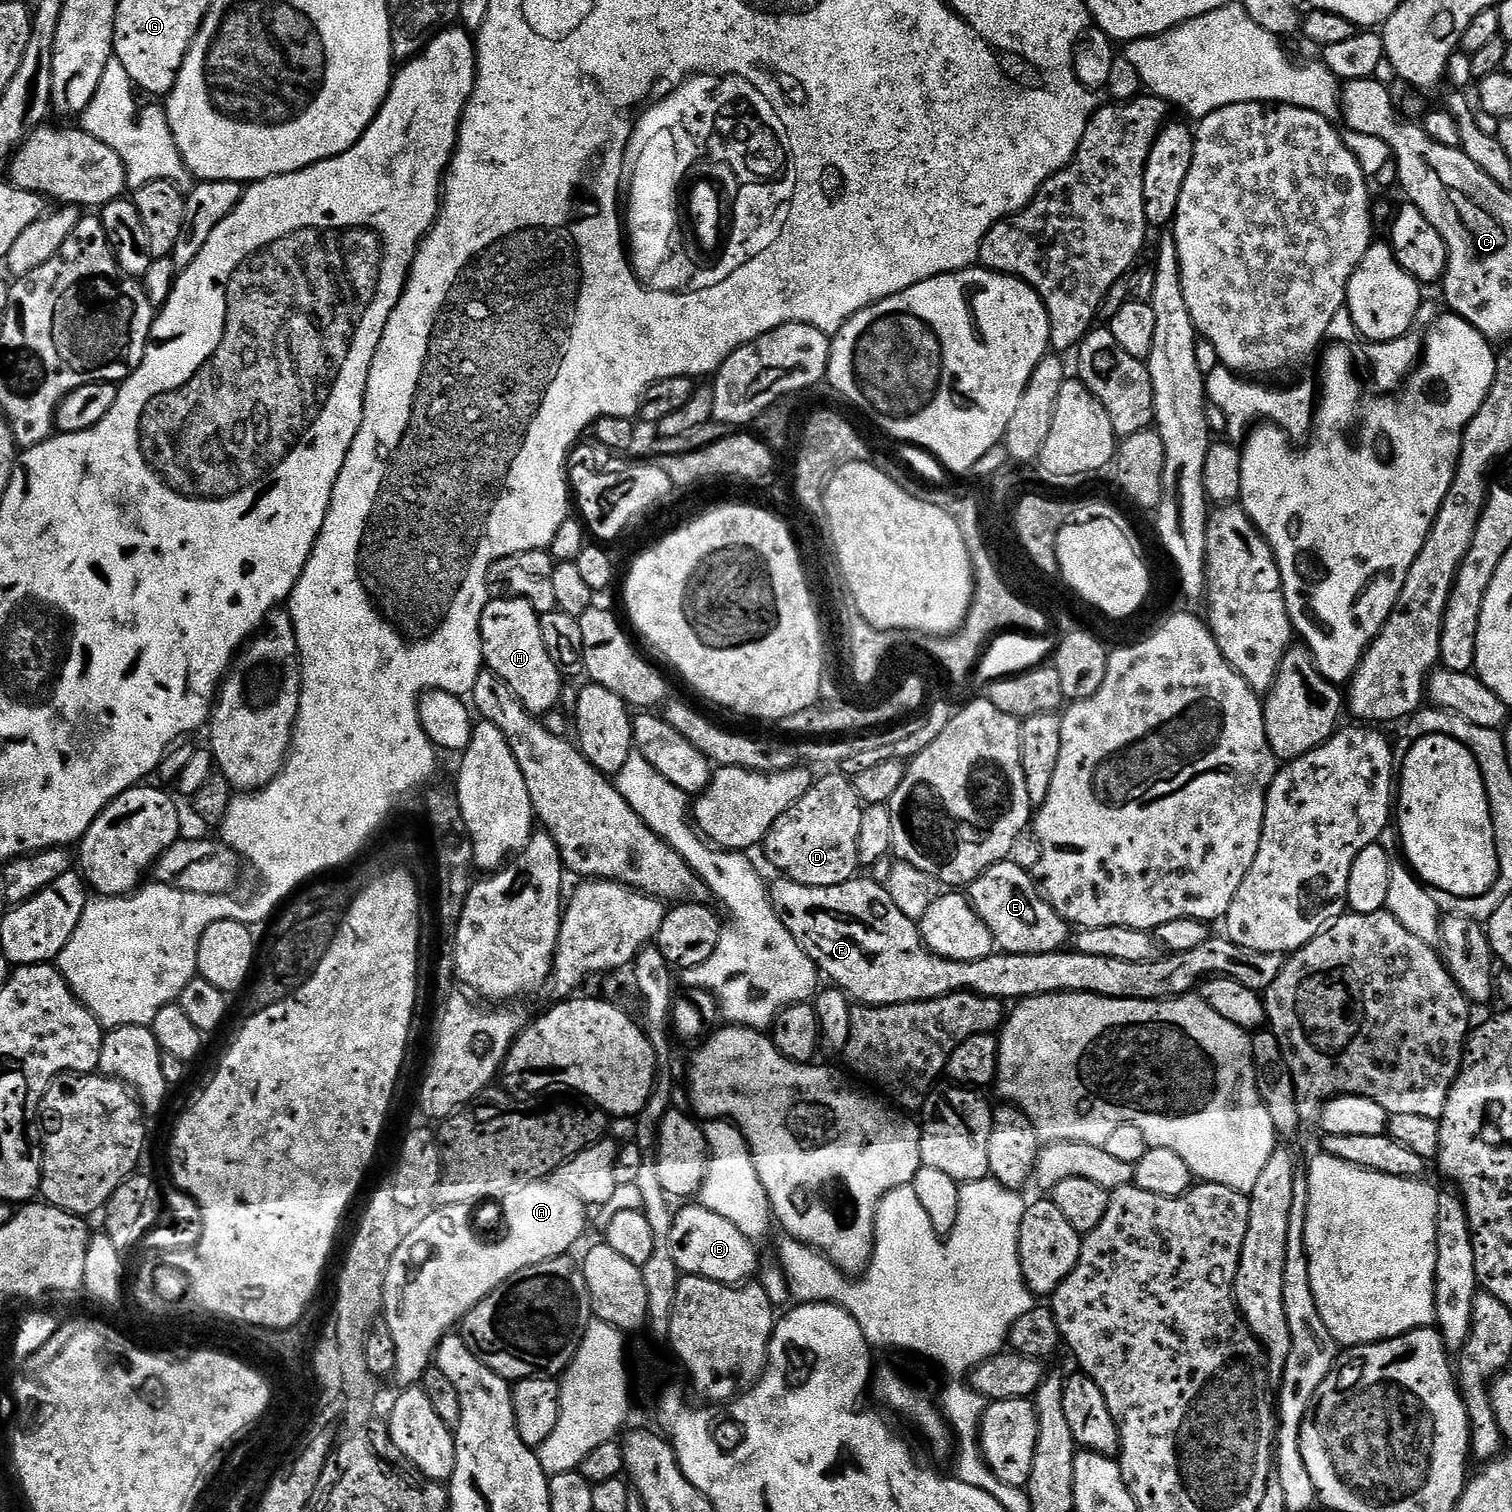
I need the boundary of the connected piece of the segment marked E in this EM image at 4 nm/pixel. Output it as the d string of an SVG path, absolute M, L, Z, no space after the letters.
M1012 858L999 860L997 864L990 865L978 878L974 878L966 888L968 901L974 906L978 918L982 918L982 922L990 928L995 947L1001 953L1046 954L1061 951L1070 940L1068 921L1063 920L1054 910L1054 906L1050 906L1048 899L1042 895L1037 877L1014 861Z

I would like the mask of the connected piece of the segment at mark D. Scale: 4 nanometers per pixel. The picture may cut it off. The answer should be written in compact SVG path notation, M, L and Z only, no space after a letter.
M843 774L835 775L819 777L812 789L770 826L762 851L781 877L806 886L838 886L857 875L856 868L861 867L858 829L864 808L855 783Z

